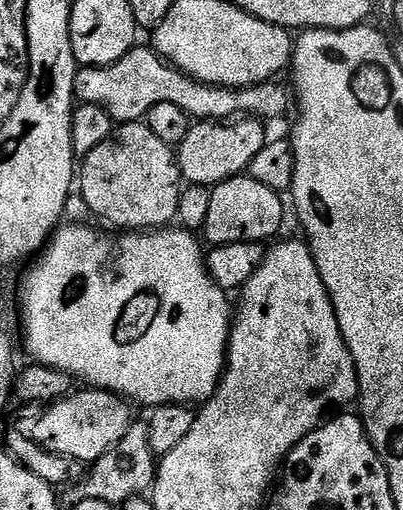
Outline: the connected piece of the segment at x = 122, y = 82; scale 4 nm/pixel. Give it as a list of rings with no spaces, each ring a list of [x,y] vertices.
[[[143,44],[132,47],[122,60],[118,60],[109,66],[85,66],[77,69],[74,80],[74,98],[77,103],[98,104],[111,116],[113,123],[127,124],[139,122],[154,108],[154,104],[178,104],[182,112],[186,112],[193,120],[232,120],[237,116],[251,116],[261,120],[268,118],[280,118],[290,110],[290,94],[287,89],[276,86],[277,84],[265,84],[263,86],[245,86],[243,88],[225,88],[222,86],[208,86],[205,82],[195,82],[186,77],[182,71],[165,62],[155,49],[148,50]]]

